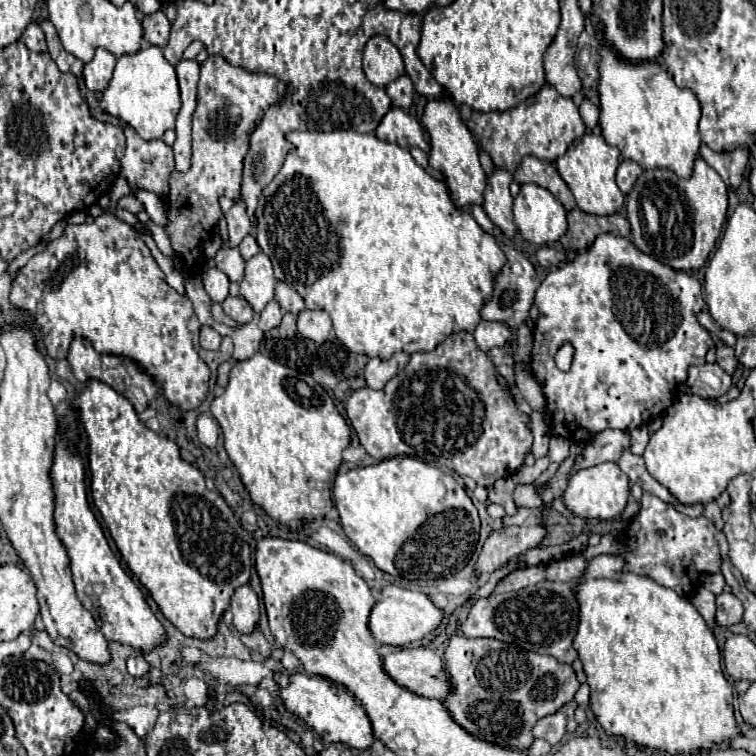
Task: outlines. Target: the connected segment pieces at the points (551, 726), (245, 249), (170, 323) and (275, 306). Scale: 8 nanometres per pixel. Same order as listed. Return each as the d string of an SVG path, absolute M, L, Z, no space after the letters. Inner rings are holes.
M563 711L547 715L535 723L533 737L541 737L541 739L549 741L551 745L557 745L565 735L565 723L567 723L567 719L565 719Z
M247 235L247 237L239 243L239 251L241 251L243 259L247 261L247 259L251 259L253 255L257 255L257 253L261 251L261 247L257 245L257 241L255 241L255 237L253 237L253 235Z
M113 213L95 217L85 225L69 225L59 239L53 239L45 251L37 253L23 269L19 269L11 289L11 303L25 309L39 325L47 353L55 361L67 359L73 337L83 337L89 339L99 353L123 355L139 363L139 367L143 367L143 371L161 387L163 397L173 407L189 411L197 409L207 399L211 371L193 347L189 319L195 313L191 299L167 285L165 273L159 269L139 231Z
M269 301L267 307L259 315L259 329L261 331L269 331L269 329L277 327L281 323L281 317L283 317L283 311L281 311L279 303L277 301Z

